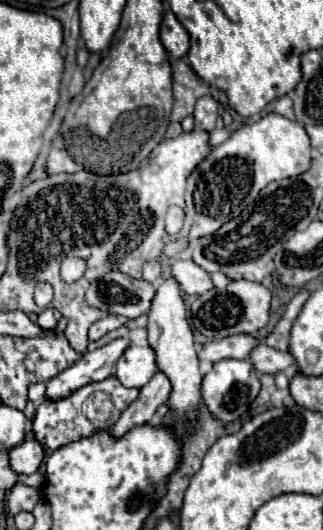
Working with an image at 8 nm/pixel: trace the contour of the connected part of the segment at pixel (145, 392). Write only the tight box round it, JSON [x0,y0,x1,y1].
[110,372,170,438]

